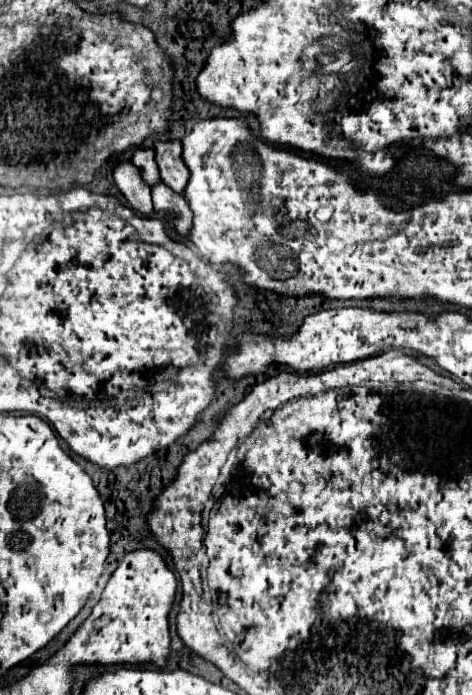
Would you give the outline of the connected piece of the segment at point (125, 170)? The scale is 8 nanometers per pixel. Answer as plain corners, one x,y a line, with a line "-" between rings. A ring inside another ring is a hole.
120,163
114,169
114,181
122,195
126,197
128,205
140,215
154,215
150,187
142,181
138,169
132,163

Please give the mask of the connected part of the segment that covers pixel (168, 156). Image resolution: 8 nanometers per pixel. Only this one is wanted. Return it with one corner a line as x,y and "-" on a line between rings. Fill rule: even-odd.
158,141
154,145
156,163
160,169
162,181
176,193
184,195
186,183
190,179
190,171
182,159
182,145
180,141

